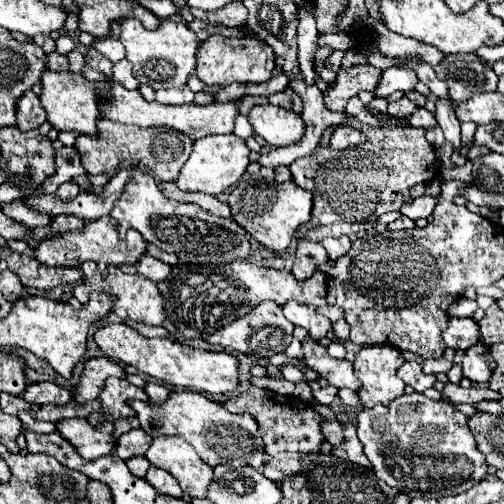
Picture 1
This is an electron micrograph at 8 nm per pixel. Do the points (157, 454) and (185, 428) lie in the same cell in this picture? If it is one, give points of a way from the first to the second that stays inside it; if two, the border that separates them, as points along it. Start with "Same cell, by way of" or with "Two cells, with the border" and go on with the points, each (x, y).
Two cells, with the border (153, 439), (162, 436), (180, 436), (190, 446), (194, 447), (198, 456), (206, 464), (214, 467)

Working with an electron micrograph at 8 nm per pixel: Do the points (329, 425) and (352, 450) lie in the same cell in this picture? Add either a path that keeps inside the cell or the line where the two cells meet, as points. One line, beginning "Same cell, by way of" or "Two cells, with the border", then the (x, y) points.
Two cells, with the border (333, 447), (339, 446), (340, 444), (344, 443), (343, 428), (341, 425), (342, 420)

